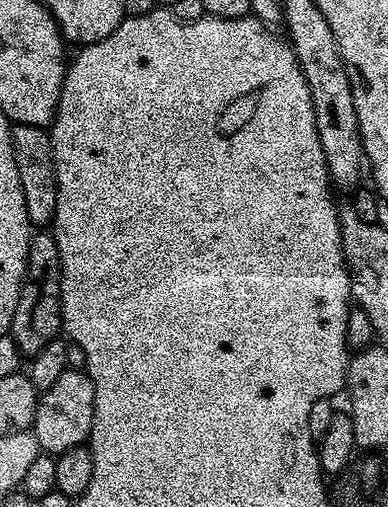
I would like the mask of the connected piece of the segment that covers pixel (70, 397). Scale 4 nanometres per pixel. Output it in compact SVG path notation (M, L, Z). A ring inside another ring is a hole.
M70 368L39 395L31 432L45 454L57 455L91 439L94 424L94 384L83 369Z

